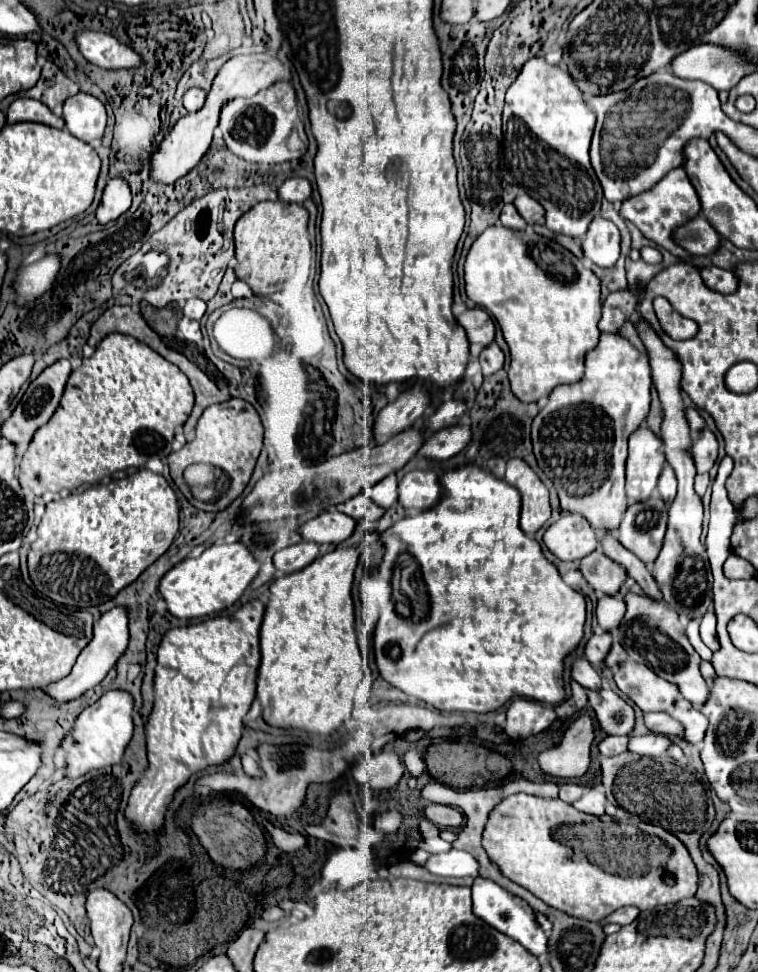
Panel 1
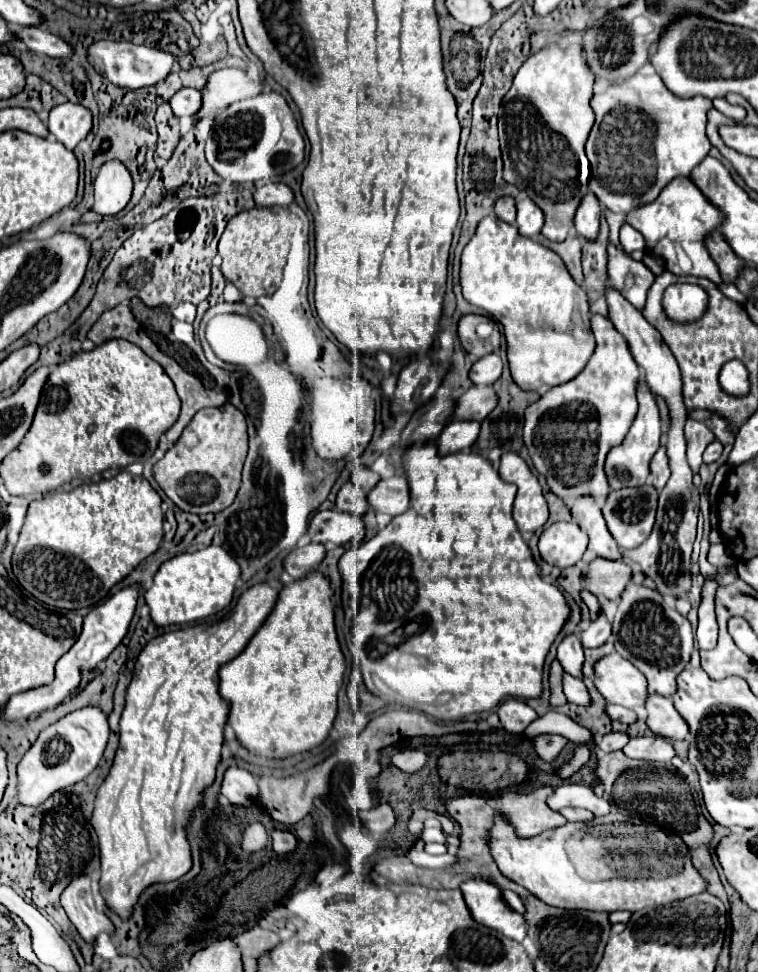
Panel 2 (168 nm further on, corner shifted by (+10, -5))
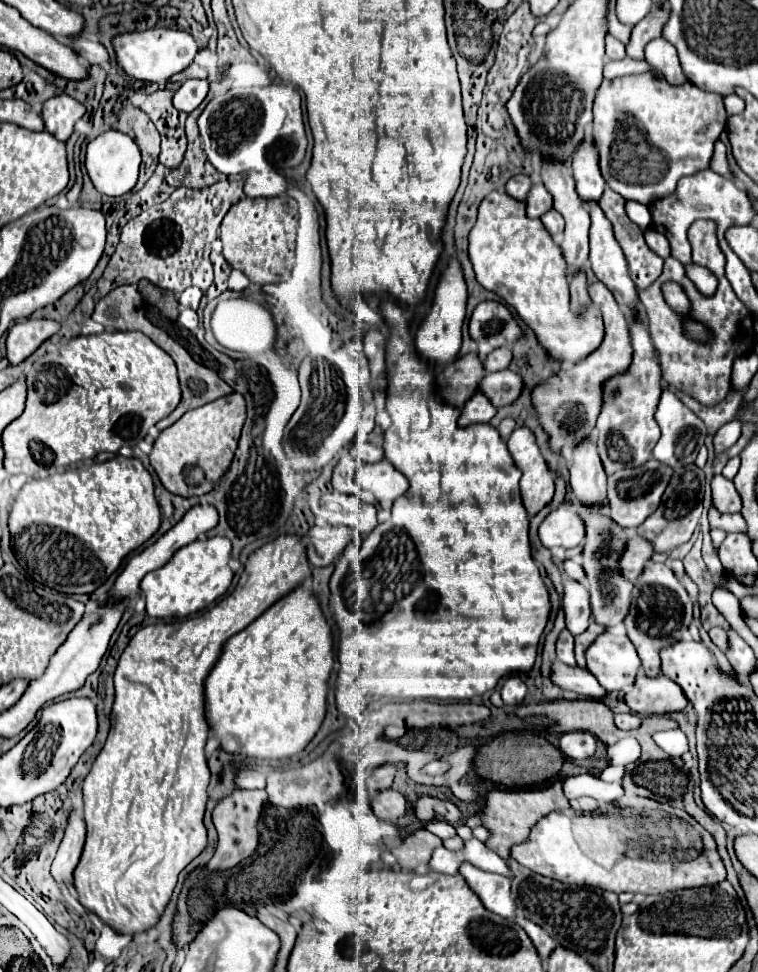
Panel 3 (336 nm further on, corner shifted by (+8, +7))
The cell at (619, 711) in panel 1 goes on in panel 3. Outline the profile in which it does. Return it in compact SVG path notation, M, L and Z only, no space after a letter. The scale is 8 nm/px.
M562 629L562 633L558 635L556 653L558 653L560 661L576 665L576 661L574 661L574 635L568 629Z

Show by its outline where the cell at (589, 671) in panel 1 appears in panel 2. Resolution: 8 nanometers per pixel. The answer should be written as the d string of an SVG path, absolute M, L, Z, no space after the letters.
M568 635L560 645L558 645L558 661L562 669L572 675L572 677L582 677L582 665L584 665L584 653L582 645L576 635Z

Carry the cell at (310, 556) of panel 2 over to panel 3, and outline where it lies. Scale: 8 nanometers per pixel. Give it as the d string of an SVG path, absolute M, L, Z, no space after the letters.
M312 527L310 529L310 543L308 543L308 559L314 567L326 567L334 563L338 555L350 543L360 545L362 535L350 527Z

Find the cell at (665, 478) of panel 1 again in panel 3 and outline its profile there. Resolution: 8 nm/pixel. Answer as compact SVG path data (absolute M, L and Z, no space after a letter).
M664 387L664 391L662 391L660 403L658 403L658 411L656 411L656 421L658 421L660 429L662 429L662 437L656 443L654 451L652 451L654 457L658 461L670 465L670 467L674 467L680 459L684 459L688 463L694 461L698 451L700 451L700 447L704 445L704 439L706 439L706 425L668 387Z

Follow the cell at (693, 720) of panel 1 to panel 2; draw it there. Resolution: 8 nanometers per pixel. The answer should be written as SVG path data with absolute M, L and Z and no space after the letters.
M650 695L646 709L648 709L646 723L654 733L668 739L686 739L688 723L678 715L672 699Z

